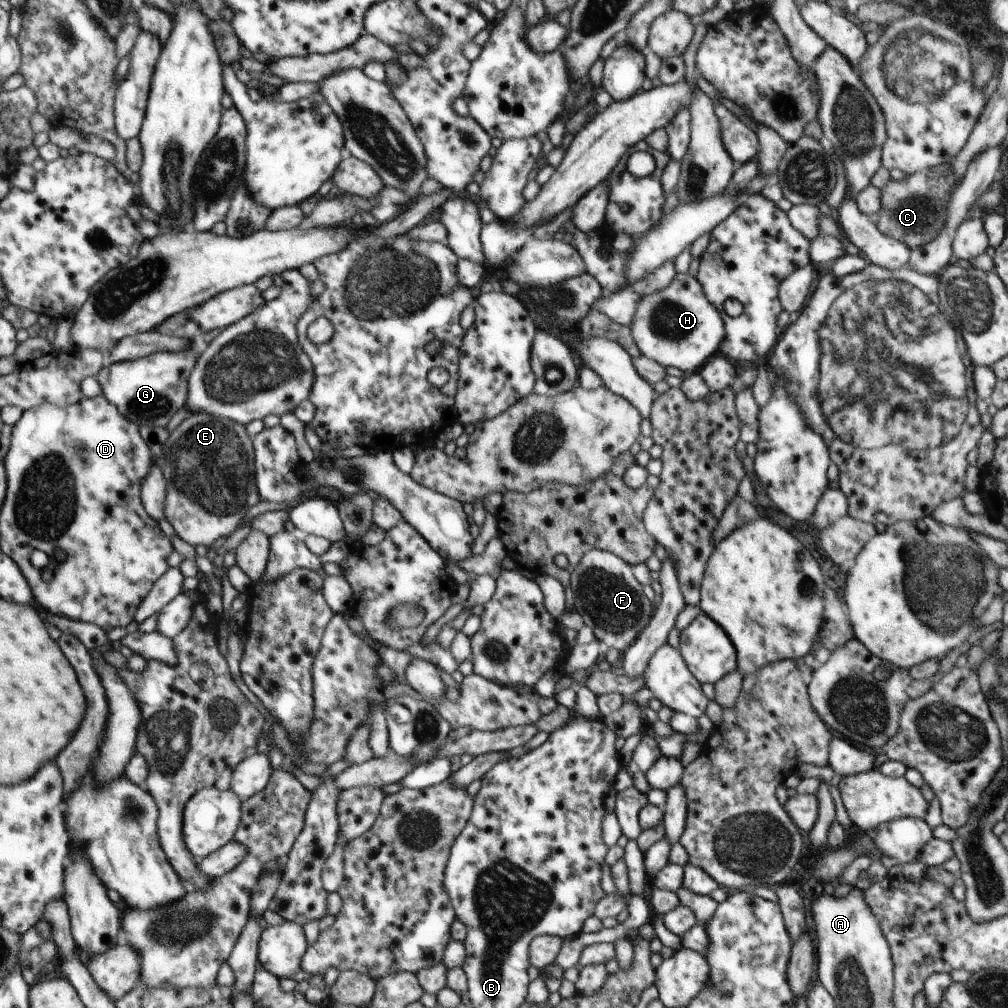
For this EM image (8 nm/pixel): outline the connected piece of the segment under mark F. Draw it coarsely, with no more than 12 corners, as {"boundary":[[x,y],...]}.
{"boundary":[[586,552],[571,572],[585,626],[624,652],[655,605],[632,567]]}

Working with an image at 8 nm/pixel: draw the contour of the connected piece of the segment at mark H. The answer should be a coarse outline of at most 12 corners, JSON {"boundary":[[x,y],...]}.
{"boundary":[[689,272],[642,297],[642,355],[686,374],[725,338]]}

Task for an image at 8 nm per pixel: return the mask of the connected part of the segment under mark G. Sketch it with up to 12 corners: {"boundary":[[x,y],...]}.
{"boundary":[[192,345],[106,364],[102,394],[134,424],[185,405]]}

